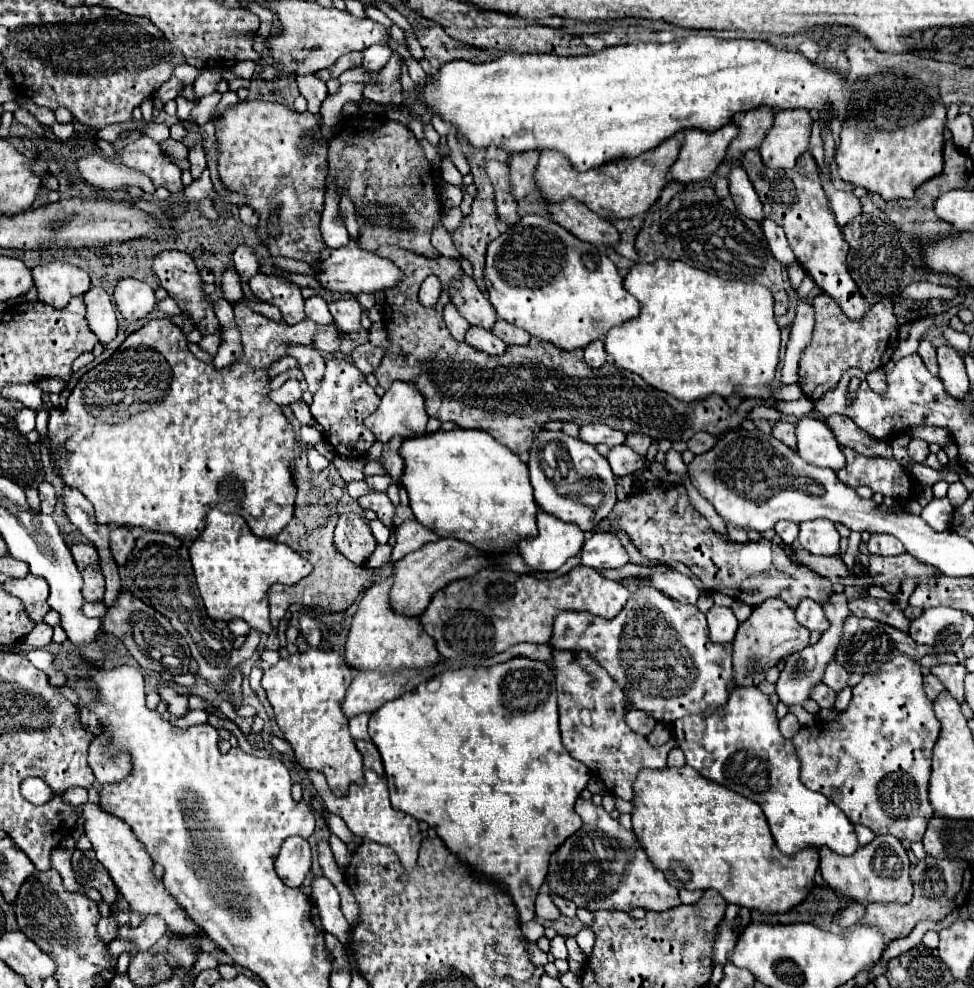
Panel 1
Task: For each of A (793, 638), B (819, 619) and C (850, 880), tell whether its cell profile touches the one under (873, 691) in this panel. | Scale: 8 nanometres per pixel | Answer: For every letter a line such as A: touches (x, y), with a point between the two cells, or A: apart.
A: apart
B: apart
C: touches (889, 834)

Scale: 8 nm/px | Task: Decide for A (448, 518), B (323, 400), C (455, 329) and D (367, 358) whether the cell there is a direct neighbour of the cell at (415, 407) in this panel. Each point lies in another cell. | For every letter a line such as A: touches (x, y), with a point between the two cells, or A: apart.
A: touches (415, 434)
B: touches (367, 416)
C: apart
D: apart

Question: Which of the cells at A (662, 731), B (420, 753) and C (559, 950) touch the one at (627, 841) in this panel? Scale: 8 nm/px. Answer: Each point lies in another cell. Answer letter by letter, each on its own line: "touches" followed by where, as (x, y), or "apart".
A: apart
B: touches (567, 838)
C: apart

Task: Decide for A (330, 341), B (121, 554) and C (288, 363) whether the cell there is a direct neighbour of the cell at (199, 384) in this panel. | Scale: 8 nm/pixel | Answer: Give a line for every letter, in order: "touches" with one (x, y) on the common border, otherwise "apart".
A: touches (315, 335)
B: touches (125, 526)
C: touches (273, 363)

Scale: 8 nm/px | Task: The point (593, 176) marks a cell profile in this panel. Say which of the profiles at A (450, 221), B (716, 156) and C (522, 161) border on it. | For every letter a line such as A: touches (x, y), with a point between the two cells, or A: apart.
A: apart
B: touches (677, 156)
C: touches (536, 169)

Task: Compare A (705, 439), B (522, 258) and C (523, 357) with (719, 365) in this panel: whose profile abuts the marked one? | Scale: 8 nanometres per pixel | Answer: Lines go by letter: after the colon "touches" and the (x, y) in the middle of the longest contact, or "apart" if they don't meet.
A: apart
B: touches (632, 317)
C: touches (660, 389)

